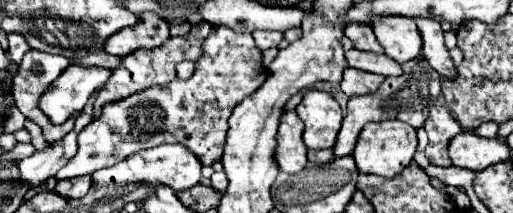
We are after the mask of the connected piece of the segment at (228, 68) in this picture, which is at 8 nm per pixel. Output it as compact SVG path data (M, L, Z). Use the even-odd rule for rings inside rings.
M215 25L201 49L203 55L195 61L195 73L189 81L177 79L165 87L149 87L127 99L105 105L101 117L79 133L79 153L59 171L61 179L91 175L101 167L115 165L135 151L163 143L185 145L203 165L219 161L225 147L231 109L263 85L267 69L263 67L263 53L255 45L251 33L235 33L225 25Z

